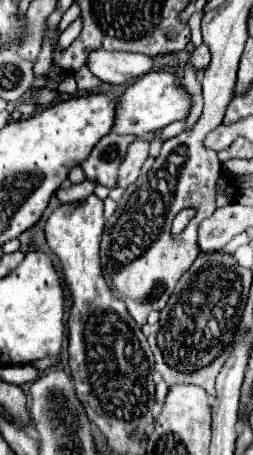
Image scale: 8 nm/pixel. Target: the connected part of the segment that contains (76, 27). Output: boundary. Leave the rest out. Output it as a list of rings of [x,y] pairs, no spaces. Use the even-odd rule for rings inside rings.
[[[76,18],[62,34],[60,34],[60,42],[62,42],[62,46],[68,46],[78,34],[80,34],[80,30],[82,30],[82,22],[80,22],[80,18]]]

